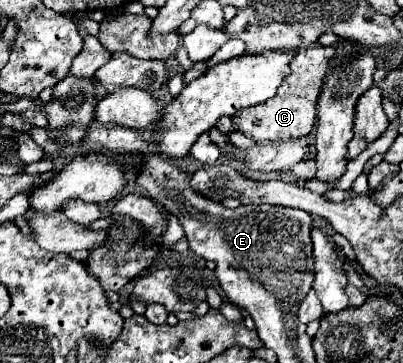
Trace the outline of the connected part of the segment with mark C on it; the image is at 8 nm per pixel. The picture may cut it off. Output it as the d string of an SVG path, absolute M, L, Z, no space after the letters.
M300 48L296 56L290 62L292 72L286 76L284 84L278 88L276 96L268 102L262 102L258 106L244 108L242 112L236 112L232 116L232 130L256 140L284 140L284 138L298 138L298 136L308 136L314 128L316 122L316 104L318 92L322 88L324 76L328 72L328 62L334 56L334 48Z

